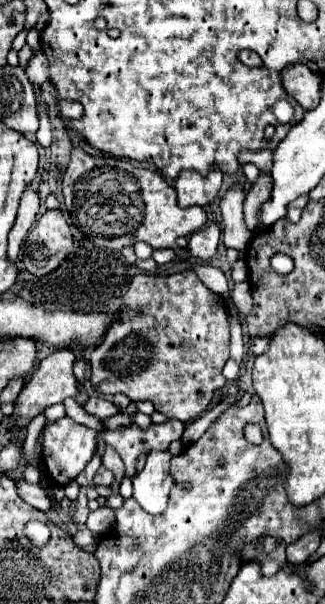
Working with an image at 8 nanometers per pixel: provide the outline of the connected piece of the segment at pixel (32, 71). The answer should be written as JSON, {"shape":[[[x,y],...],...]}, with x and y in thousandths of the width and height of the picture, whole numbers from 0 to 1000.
{"shape":[[[135,84],[105,88],[105,94],[86,104],[80,124],[98,141],[129,141],[135,134],[148,134],[148,98],[142,98]]]}

